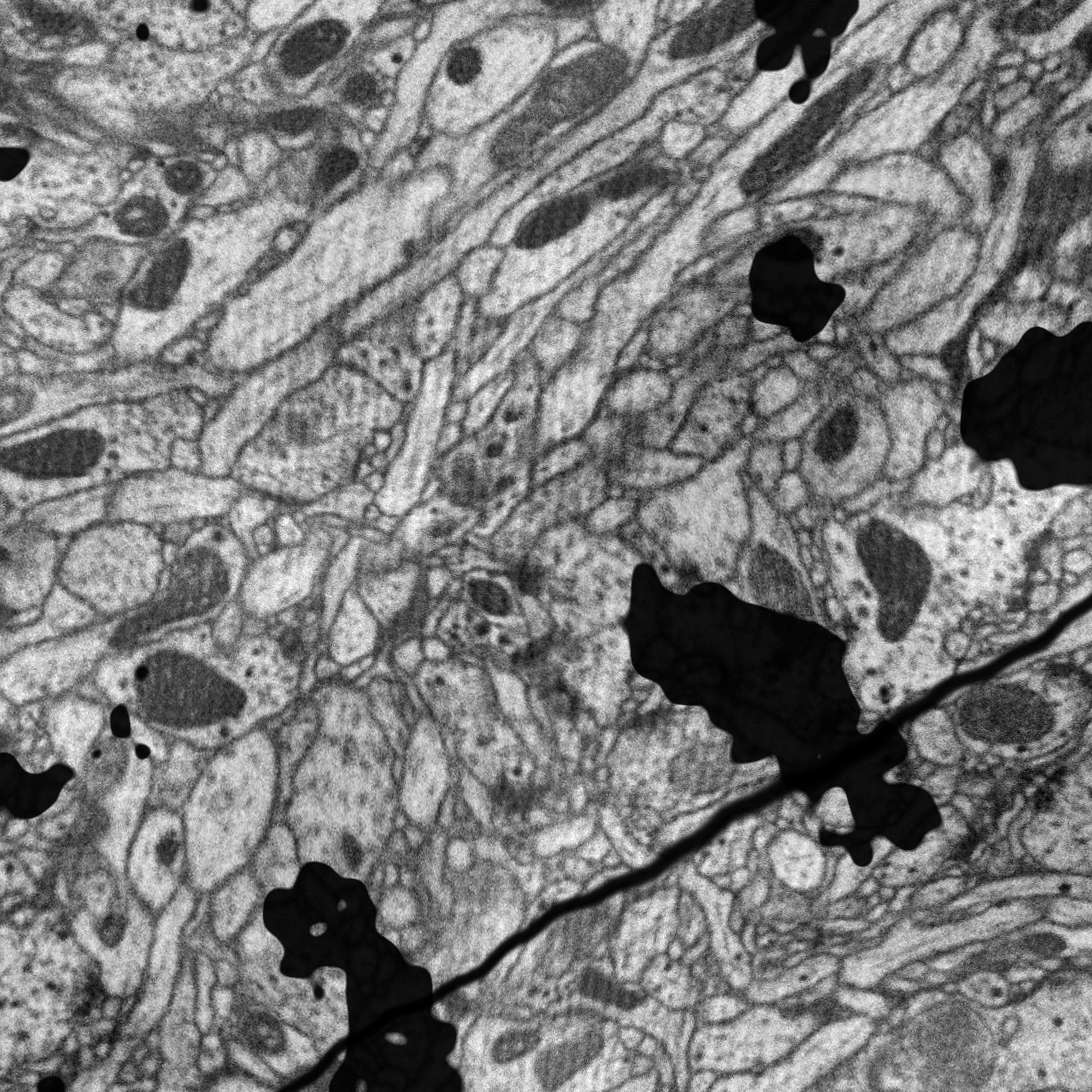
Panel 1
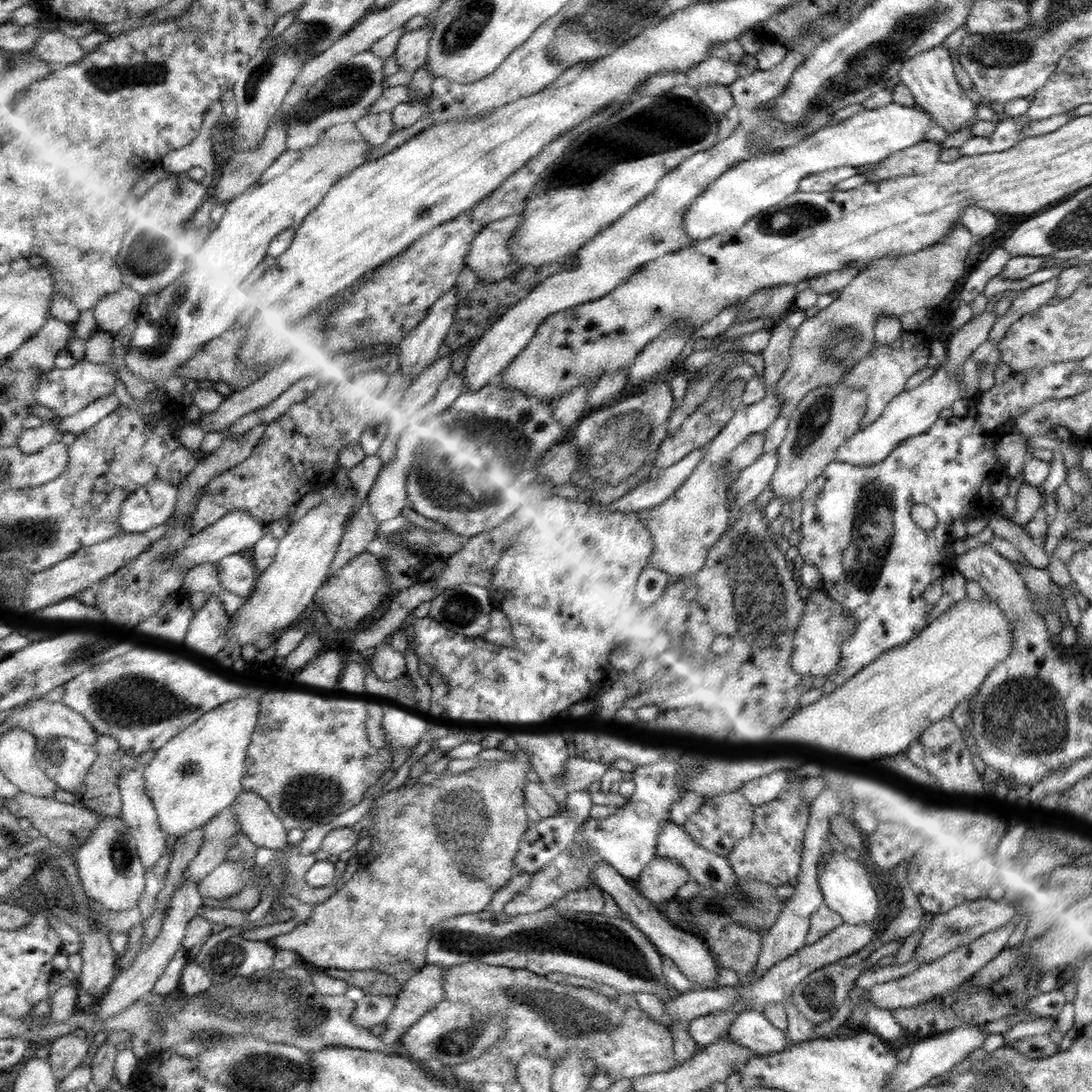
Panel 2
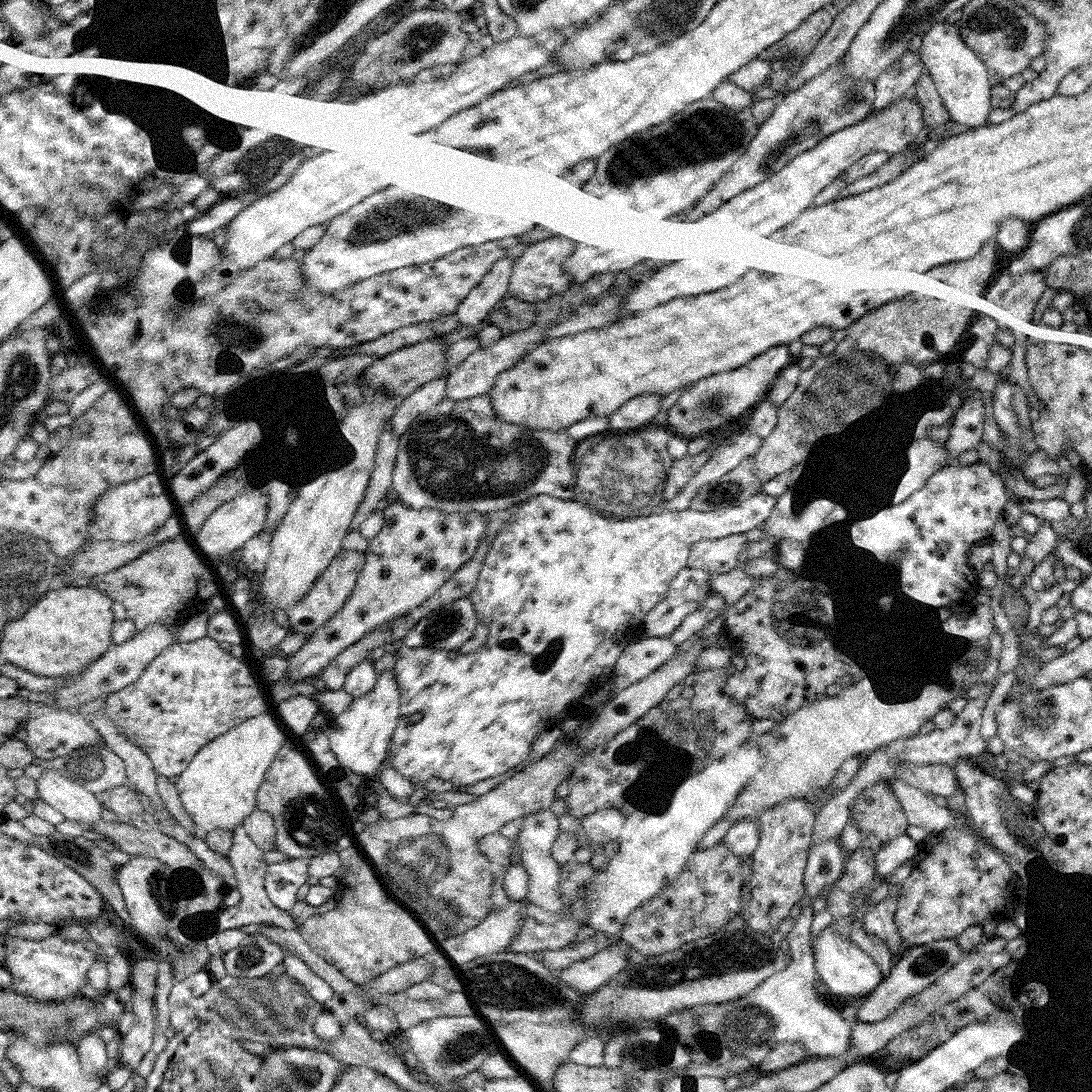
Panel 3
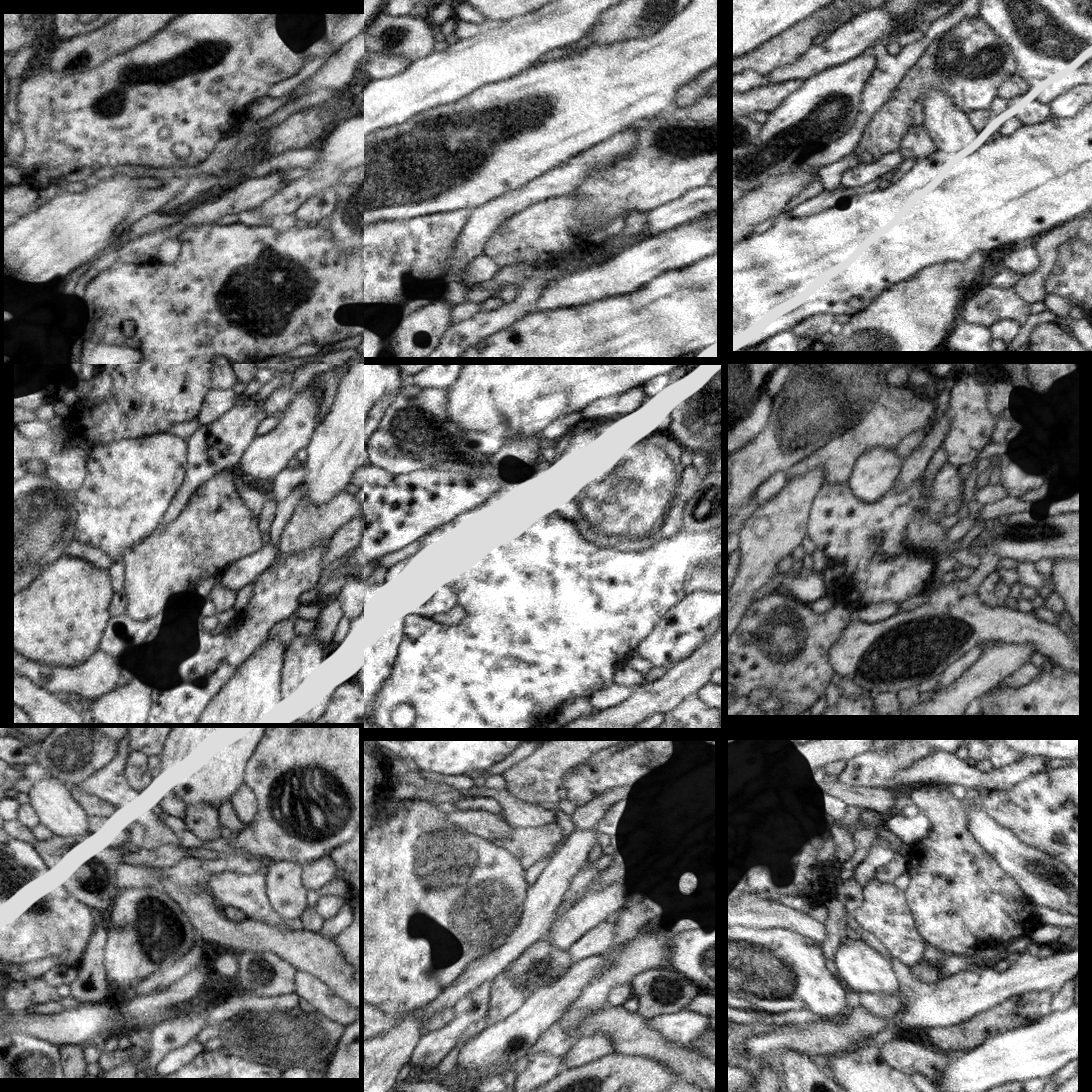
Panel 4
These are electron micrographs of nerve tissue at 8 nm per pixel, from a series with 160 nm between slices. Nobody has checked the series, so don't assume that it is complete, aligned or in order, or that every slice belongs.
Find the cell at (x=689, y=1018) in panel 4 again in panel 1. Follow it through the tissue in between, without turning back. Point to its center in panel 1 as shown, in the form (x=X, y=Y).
(x=716, y=1009)

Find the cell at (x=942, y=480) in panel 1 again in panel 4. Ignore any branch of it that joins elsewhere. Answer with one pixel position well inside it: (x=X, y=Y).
(x=873, y=475)

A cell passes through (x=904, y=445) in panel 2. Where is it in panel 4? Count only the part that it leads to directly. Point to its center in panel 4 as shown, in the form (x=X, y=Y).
(x=875, y=566)

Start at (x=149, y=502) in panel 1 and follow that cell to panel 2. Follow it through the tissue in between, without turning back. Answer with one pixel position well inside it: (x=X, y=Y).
(x=233, y=533)

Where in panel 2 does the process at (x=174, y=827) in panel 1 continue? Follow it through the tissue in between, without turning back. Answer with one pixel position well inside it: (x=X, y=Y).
(x=110, y=866)

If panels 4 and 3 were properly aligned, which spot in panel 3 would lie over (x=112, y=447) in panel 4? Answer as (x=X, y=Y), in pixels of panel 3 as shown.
(x=96, y=492)

